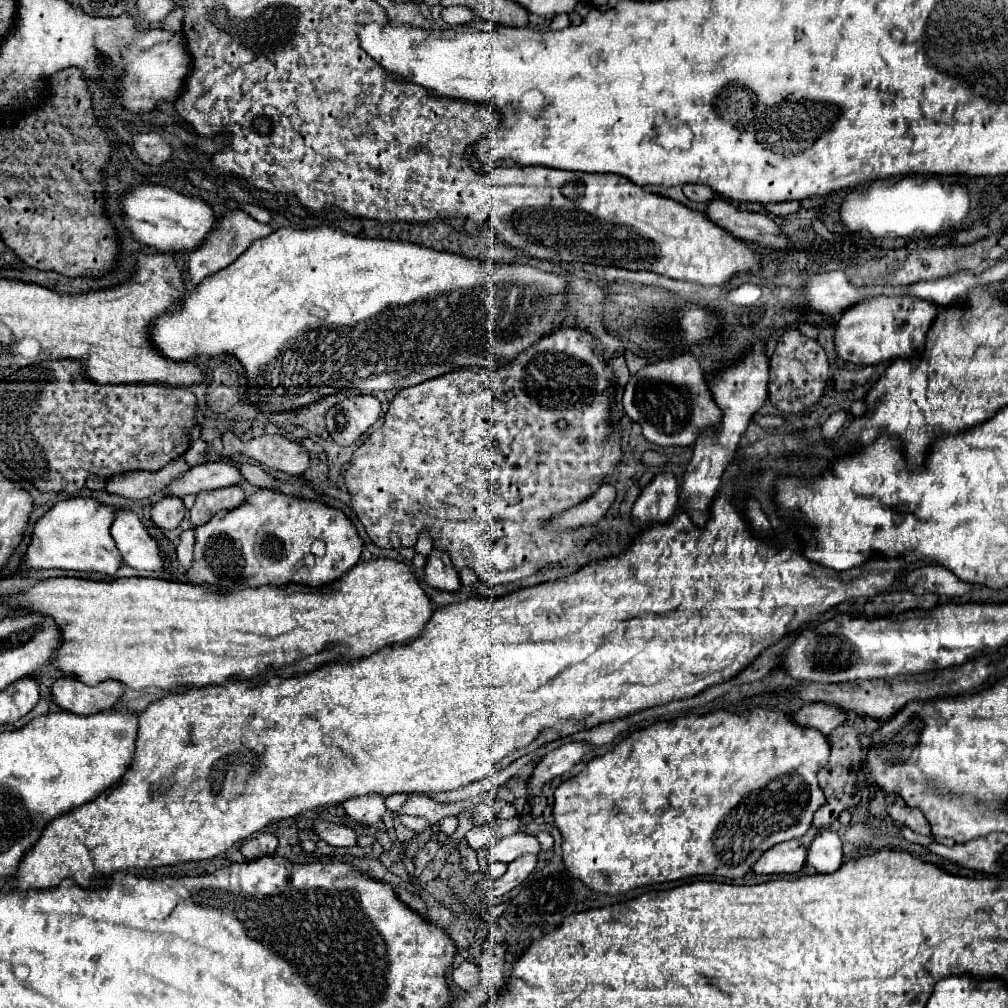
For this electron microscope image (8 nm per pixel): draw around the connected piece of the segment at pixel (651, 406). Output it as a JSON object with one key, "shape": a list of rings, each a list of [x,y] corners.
{"shape":[[[682,353],[640,369],[624,387],[622,405],[626,415],[640,423],[642,435],[660,447],[690,447],[706,427],[720,427],[722,419],[722,411],[708,389],[704,369],[692,353]]]}

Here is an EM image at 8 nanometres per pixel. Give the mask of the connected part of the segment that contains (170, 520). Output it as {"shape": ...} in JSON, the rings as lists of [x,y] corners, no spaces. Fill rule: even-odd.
{"shape":[[[164,497],[152,507],[152,521],[156,527],[172,531],[176,529],[186,515],[186,507],[180,497]]]}

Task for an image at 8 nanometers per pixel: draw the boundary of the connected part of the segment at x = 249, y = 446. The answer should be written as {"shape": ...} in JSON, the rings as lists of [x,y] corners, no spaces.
{"shape":[[[280,435],[254,437],[252,441],[242,443],[238,451],[286,475],[302,475],[310,467],[306,449]]]}

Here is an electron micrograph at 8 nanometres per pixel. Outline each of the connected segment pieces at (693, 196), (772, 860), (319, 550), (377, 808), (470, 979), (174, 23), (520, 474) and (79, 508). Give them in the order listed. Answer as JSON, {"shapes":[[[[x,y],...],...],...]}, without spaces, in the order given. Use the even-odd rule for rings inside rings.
{"shapes":[[[[684,185],[684,195],[694,203],[706,203],[714,197],[714,191],[704,185]]],[[[792,839],[788,843],[778,843],[772,851],[766,851],[752,867],[754,873],[762,875],[780,875],[780,873],[798,873],[804,867],[806,849],[800,841]]],[[[258,489],[240,507],[234,507],[232,511],[220,511],[220,515],[214,515],[208,523],[196,527],[194,535],[196,555],[194,565],[188,571],[188,579],[190,583],[202,585],[212,591],[232,591],[288,583],[322,587],[332,581],[338,581],[346,571],[350,571],[360,561],[362,553],[362,539],[358,537],[354,525],[344,517],[342,511],[322,505],[318,501],[304,501],[270,489]]],[[[382,795],[356,797],[356,799],[350,799],[348,803],[344,803],[344,809],[346,809],[346,813],[348,813],[354,821],[372,825],[372,823],[380,821],[382,815],[386,813],[386,803],[384,803],[384,799],[386,799],[386,797],[382,797]]],[[[470,961],[460,963],[460,965],[452,971],[452,981],[454,981],[460,989],[468,991],[470,987],[474,987],[474,985],[478,983],[478,967],[476,967],[474,963],[470,963]]],[[[180,7],[176,11],[172,11],[163,21],[163,29],[170,33],[177,33],[182,30],[184,18],[184,8]]],[[[562,327],[562,329],[554,331],[550,337],[544,337],[538,343],[534,343],[528,351],[518,355],[512,363],[508,363],[506,367],[502,367],[496,373],[488,371],[488,375],[486,375],[484,369],[460,369],[456,373],[448,373],[448,375],[424,381],[420,385],[400,389],[388,407],[382,427],[378,427],[356,449],[356,453],[352,457],[352,465],[346,471],[346,479],[344,479],[346,487],[350,491],[350,497],[354,499],[354,511],[358,515],[358,519],[362,521],[362,525],[366,527],[366,533],[372,539],[372,543],[378,547],[386,547],[386,549],[414,547],[418,541],[418,535],[422,533],[422,529],[426,529],[428,535],[432,537],[434,547],[440,551],[446,551],[456,569],[468,567],[474,573],[478,573],[480,579],[496,583],[496,585],[534,575],[546,563],[564,561],[572,553],[580,551],[592,539],[592,533],[562,533],[558,537],[552,537],[552,533],[548,533],[544,529],[544,523],[548,519],[552,519],[556,513],[560,513],[572,505],[572,497],[568,497],[568,495],[594,495],[594,491],[600,487],[600,481],[604,477],[608,477],[618,467],[620,457],[622,457],[620,437],[616,437],[614,429],[610,427],[610,417],[614,413],[612,411],[612,393],[614,393],[612,381],[616,377],[614,377],[610,365],[602,361],[602,355],[594,351],[594,347],[596,347],[596,341],[592,339],[592,335],[588,335],[576,327]],[[558,419],[564,419],[568,423],[568,427],[564,431],[560,431],[556,427]]],[[[72,497],[56,503],[34,527],[32,543],[20,571],[30,569],[74,569],[116,575],[122,565],[122,555],[110,535],[116,509],[92,497]]]]}

